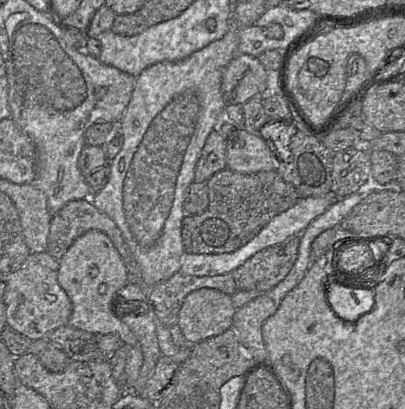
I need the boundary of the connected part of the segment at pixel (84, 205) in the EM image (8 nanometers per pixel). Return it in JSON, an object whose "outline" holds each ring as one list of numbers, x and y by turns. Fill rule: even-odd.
{"outline":[[90,198,70,201,56,214,52,215,49,236,47,239,47,252,57,261,59,261,72,243,78,237,90,230,99,230,108,235,127,267,129,273,129,282,142,284,140,267,135,260,128,244,126,243,120,229,108,215,99,211,93,205]]}

